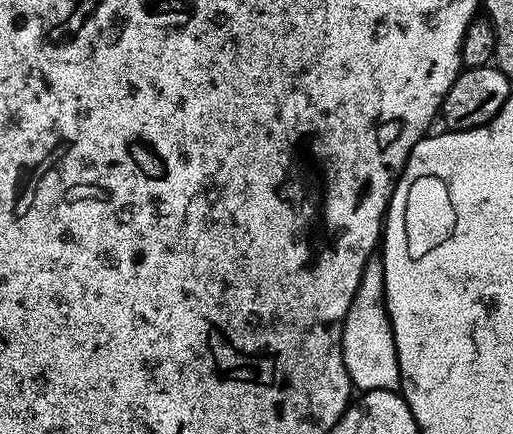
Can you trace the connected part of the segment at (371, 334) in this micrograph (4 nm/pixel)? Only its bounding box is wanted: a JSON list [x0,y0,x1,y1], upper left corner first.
[342,258,399,393]

